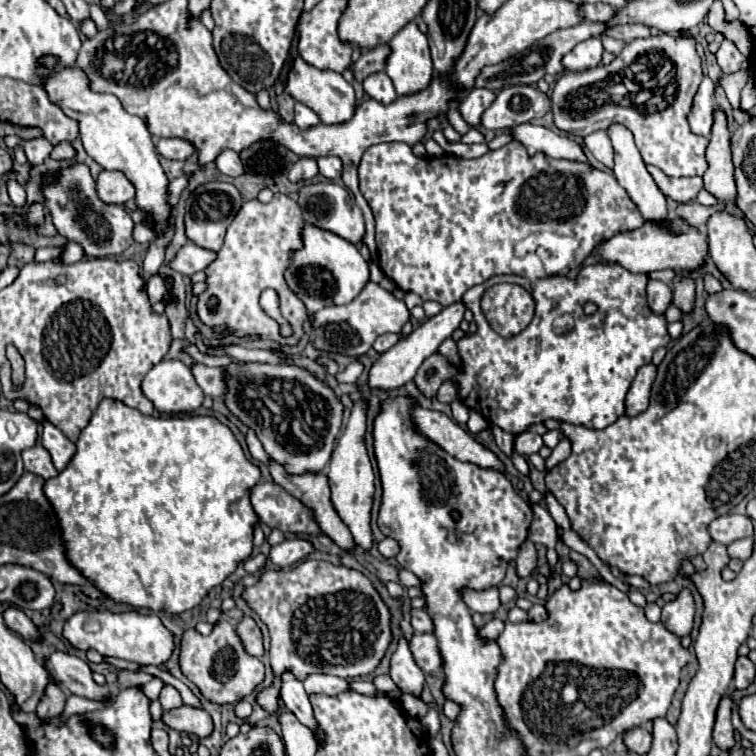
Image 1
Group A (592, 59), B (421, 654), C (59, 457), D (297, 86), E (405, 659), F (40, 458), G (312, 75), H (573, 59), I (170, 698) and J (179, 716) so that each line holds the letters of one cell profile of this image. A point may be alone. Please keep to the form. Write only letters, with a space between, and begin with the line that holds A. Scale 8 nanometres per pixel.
A H
B
C
D G
E
F
I
J

